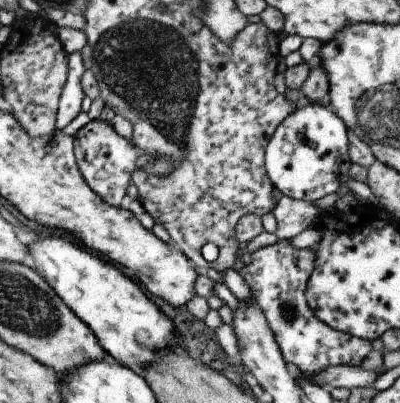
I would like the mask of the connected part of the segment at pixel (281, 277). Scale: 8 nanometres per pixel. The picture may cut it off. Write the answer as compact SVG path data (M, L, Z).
M280 239L272 246L253 252L252 256L252 262L239 273L263 308L283 359L296 364L306 378L332 365L360 366L372 350L372 341L329 327L314 316L307 303L305 290L315 261L311 244L304 249L294 249L290 240Z

